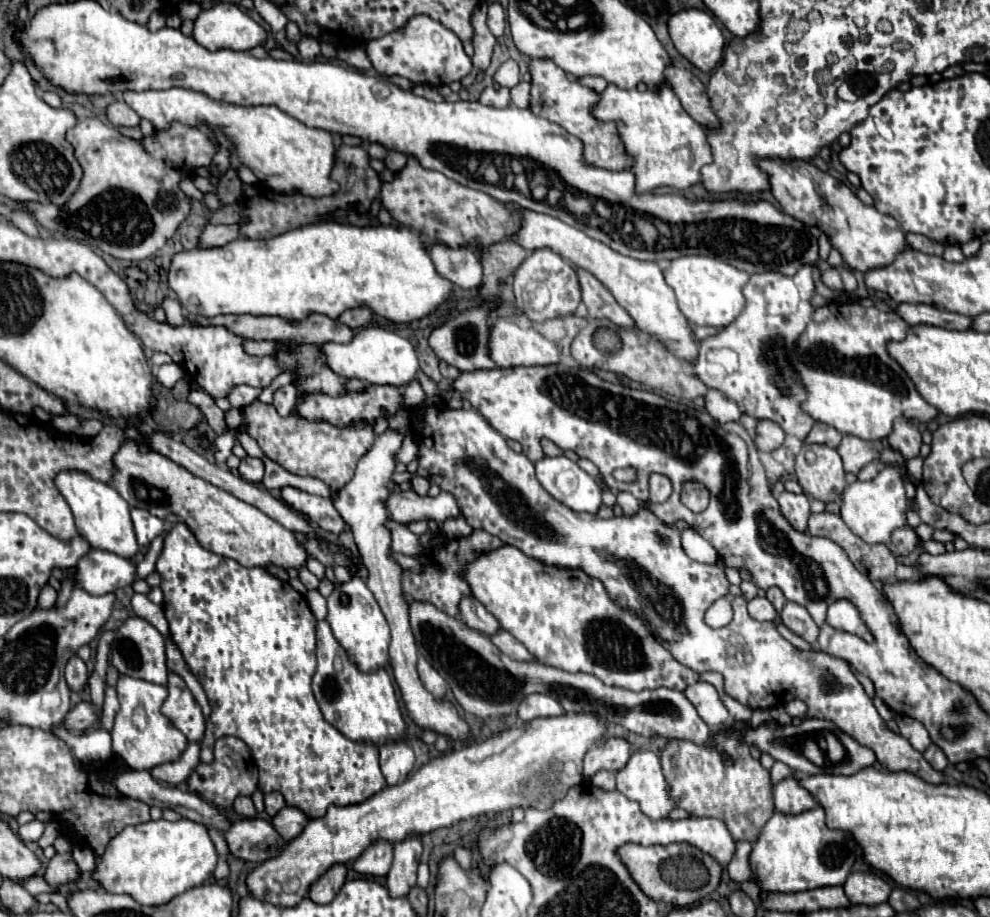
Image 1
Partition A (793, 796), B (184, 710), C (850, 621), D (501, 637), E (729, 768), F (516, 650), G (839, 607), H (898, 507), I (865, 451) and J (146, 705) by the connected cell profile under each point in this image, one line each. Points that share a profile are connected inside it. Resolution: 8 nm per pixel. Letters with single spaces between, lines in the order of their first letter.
A
B
C G
D F
E
H
I
J

